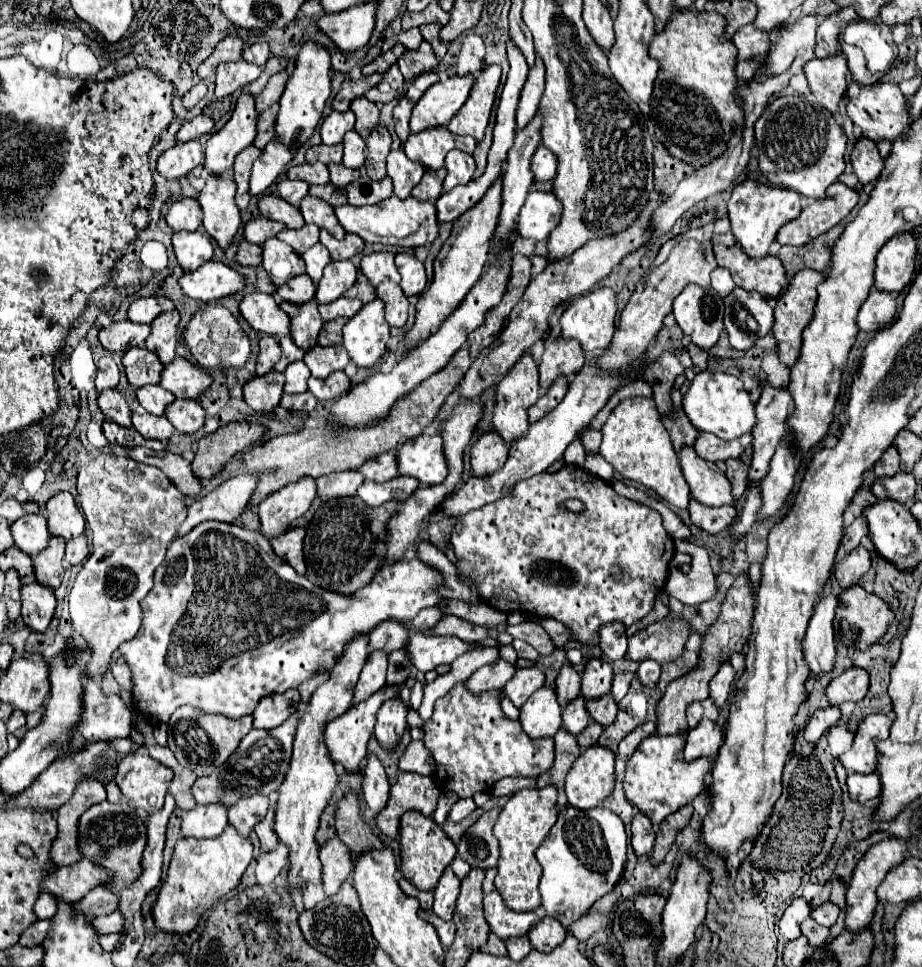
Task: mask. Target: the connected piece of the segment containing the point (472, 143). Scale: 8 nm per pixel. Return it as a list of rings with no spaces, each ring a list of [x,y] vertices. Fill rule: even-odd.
[[[446,126],[428,128],[420,134],[410,134],[404,146],[404,152],[410,160],[420,162],[422,166],[430,170],[438,170],[444,166],[444,158],[450,150],[462,150],[466,154],[472,154],[476,148],[476,140],[472,136],[458,136],[448,132]]]

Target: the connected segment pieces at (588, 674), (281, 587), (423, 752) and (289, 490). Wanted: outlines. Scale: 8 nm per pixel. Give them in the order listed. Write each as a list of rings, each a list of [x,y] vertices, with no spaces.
[[[590,658],[584,664],[582,674],[582,694],[586,698],[600,698],[612,688],[612,666],[602,658]]]
[[[216,520],[198,524],[196,528],[192,528],[192,532],[188,532],[188,536],[176,538],[168,546],[168,556],[164,558],[164,564],[160,564],[160,568],[156,568],[154,588],[152,588],[152,592],[148,592],[148,596],[142,600],[142,606],[140,606],[142,612],[144,612],[144,620],[142,620],[140,632],[130,642],[124,642],[120,646],[120,654],[122,654],[122,658],[126,660],[126,664],[130,666],[130,672],[132,672],[132,702],[134,702],[134,708],[150,724],[168,722],[170,716],[174,714],[174,710],[178,706],[184,706],[184,704],[196,706],[196,708],[200,708],[206,714],[220,714],[220,716],[226,716],[226,718],[248,716],[248,714],[254,712],[254,708],[256,708],[260,698],[272,696],[272,694],[282,694],[282,692],[286,692],[290,688],[298,688],[304,680],[312,678],[318,668],[330,670],[336,664],[336,660],[342,656],[346,644],[354,640],[354,636],[370,632],[376,624],[380,624],[384,620],[412,620],[422,608],[436,606],[438,600],[440,600],[440,596],[436,594],[436,588],[440,584],[442,584],[442,576],[436,570],[424,566],[418,558],[412,558],[408,562],[398,560],[394,564],[386,564],[370,580],[370,584],[360,588],[360,592],[354,592],[352,596],[344,596],[344,594],[338,594],[338,592],[328,592],[328,590],[312,584],[306,576],[296,574],[296,570],[292,566],[288,566],[284,560],[280,560],[272,552],[270,540],[262,532],[250,532],[250,530],[246,530],[242,526],[216,522]]]
[[[410,742],[408,748],[404,750],[400,762],[398,762],[398,768],[404,772],[416,772],[416,774],[432,776],[436,770],[436,764],[422,742]]]
[[[302,476],[300,480],[286,484],[278,492],[264,498],[258,506],[262,532],[268,538],[280,536],[290,528],[294,518],[300,518],[316,498],[316,478]]]

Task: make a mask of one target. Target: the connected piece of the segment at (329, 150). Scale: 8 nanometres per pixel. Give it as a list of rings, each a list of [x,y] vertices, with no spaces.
[[[326,144],[310,146],[308,152],[306,152],[306,162],[308,164],[314,164],[314,162],[322,162],[322,164],[342,162],[342,144],[336,144],[336,146],[326,146]]]

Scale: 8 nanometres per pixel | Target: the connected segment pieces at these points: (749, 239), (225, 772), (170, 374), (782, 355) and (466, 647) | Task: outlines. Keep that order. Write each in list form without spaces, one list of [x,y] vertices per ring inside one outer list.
[[[744,180],[740,182],[728,200],[728,216],[732,224],[732,234],[742,244],[748,256],[762,258],[768,254],[770,244],[776,240],[776,232],[790,220],[794,220],[802,212],[802,200],[798,192],[772,188],[772,184]]]
[[[298,710],[278,728],[272,730],[256,730],[252,728],[240,748],[222,764],[216,768],[214,774],[202,776],[194,782],[192,794],[198,804],[212,804],[212,802],[222,802],[226,806],[236,804],[238,798],[242,796],[252,796],[256,792],[260,794],[272,794],[278,790],[282,784],[286,770],[290,766],[290,756],[292,756],[292,740],[296,734],[296,722],[298,722]]]
[[[176,356],[162,372],[160,386],[172,392],[176,398],[198,398],[206,388],[210,388],[212,376],[204,372],[198,364]]]
[[[800,270],[796,272],[796,276],[790,280],[788,284],[788,290],[776,300],[776,306],[774,306],[774,328],[772,328],[772,334],[778,342],[778,358],[782,364],[786,366],[792,366],[796,364],[796,358],[800,356],[800,348],[802,348],[802,330],[804,326],[808,326],[808,322],[812,320],[812,314],[814,314],[814,306],[816,306],[816,286],[824,280],[824,274],[816,272],[816,270]]]
[[[410,634],[404,650],[408,652],[408,660],[420,672],[434,670],[440,664],[452,664],[464,652],[470,652],[474,646],[456,636],[422,636]]]

